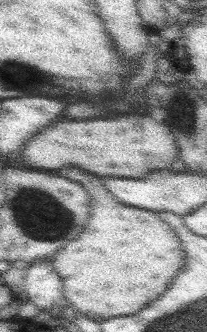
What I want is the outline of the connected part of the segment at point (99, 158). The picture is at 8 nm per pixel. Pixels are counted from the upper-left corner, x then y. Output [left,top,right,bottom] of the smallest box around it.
[19,114,179,179]

